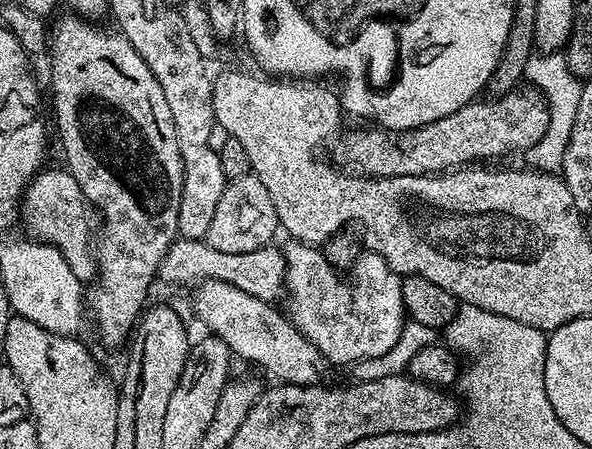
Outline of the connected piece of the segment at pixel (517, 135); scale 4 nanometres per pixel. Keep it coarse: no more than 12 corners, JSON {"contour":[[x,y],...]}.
{"contour":[[526,85],[401,134],[350,131],[333,162],[369,179],[437,175],[544,137]]}

